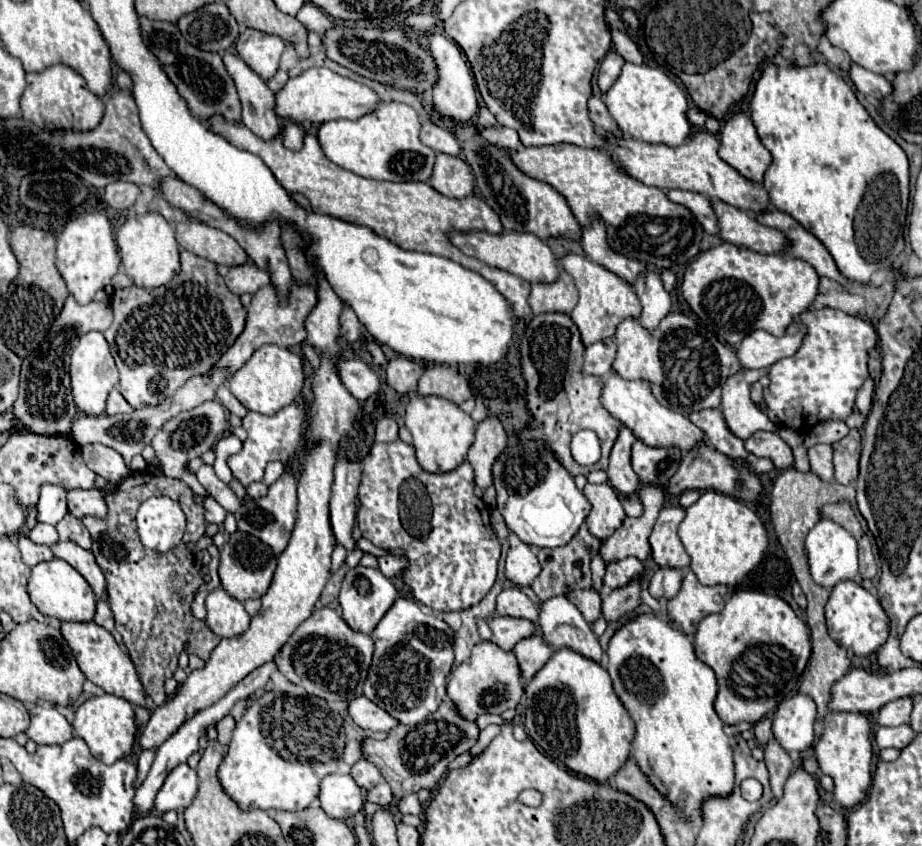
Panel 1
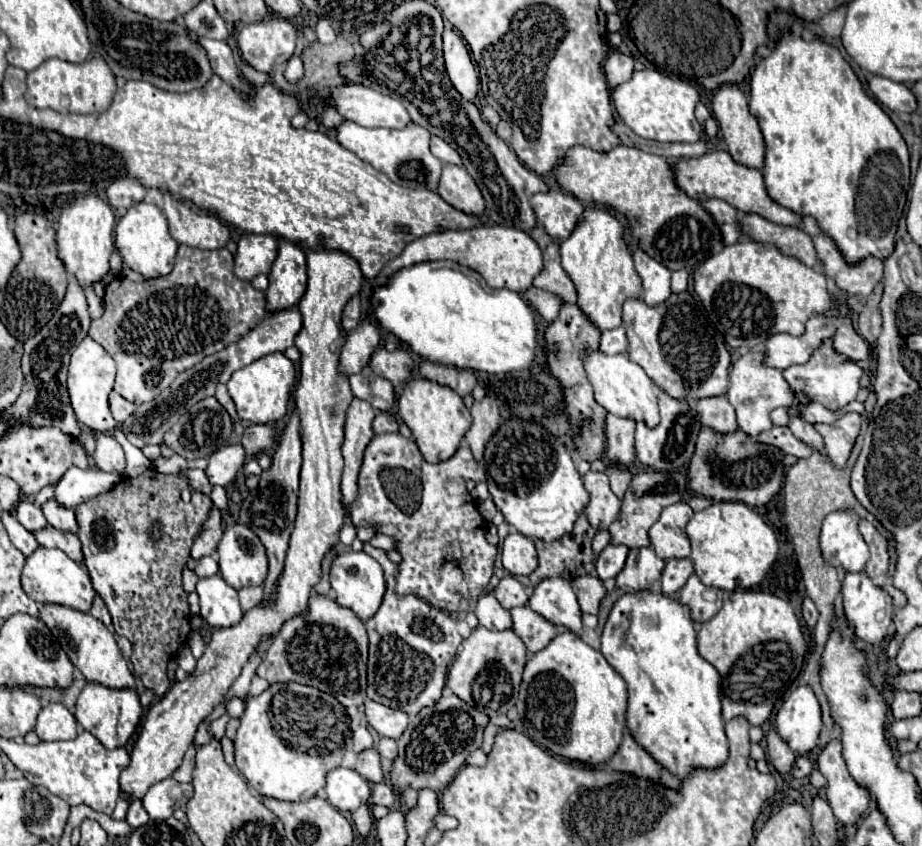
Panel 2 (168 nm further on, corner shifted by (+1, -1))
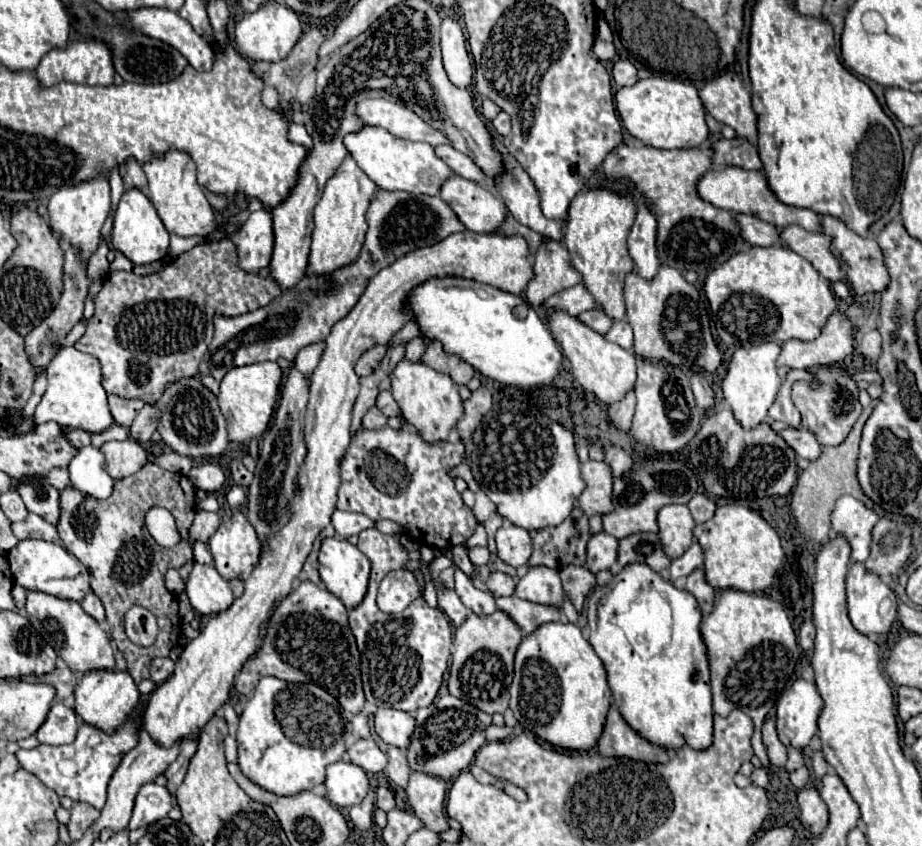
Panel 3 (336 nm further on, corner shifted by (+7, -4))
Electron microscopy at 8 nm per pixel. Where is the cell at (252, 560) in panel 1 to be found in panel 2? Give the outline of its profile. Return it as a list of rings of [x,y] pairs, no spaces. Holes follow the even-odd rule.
[[[243,523],[227,527],[217,553],[221,575],[233,589],[263,585],[269,569],[265,547]]]

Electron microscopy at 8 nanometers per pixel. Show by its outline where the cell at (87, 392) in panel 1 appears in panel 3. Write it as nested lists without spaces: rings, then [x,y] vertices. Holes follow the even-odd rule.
[[[73,346],[61,348],[47,366],[47,390],[35,410],[33,422],[38,425],[49,420],[67,428],[87,430],[91,434],[105,432],[115,424],[107,406],[107,394],[101,386],[101,366],[93,356],[77,352]]]

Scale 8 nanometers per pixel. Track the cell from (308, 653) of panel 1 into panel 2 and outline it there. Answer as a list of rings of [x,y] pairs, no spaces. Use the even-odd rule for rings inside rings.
[[[311,595],[307,613],[293,617],[273,637],[257,675],[269,683],[301,683],[331,693],[343,707],[361,707],[367,701],[367,631],[351,609],[337,605],[331,597]]]

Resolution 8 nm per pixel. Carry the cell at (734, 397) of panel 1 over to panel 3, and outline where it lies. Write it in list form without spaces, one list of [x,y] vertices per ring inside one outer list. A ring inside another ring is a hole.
[[[765,342],[751,348],[737,348],[731,358],[731,364],[721,388],[727,404],[731,406],[735,418],[741,422],[743,428],[755,428],[757,424],[767,420],[767,410],[777,398],[777,390],[781,386],[781,378],[777,374],[779,354],[781,354],[779,342]]]

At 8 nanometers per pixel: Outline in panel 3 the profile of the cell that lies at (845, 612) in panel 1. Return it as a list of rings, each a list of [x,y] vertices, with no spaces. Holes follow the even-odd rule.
[[[853,562],[847,574],[847,608],[853,626],[863,634],[887,634],[897,618],[897,594],[861,562]]]

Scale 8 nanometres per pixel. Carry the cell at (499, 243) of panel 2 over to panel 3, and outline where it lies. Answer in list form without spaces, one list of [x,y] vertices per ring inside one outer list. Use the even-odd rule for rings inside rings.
[[[469,230],[457,232],[443,242],[403,256],[393,266],[373,276],[355,308],[331,328],[319,366],[311,376],[311,394],[305,416],[307,454],[299,468],[297,490],[287,504],[289,522],[267,538],[267,546],[261,548],[259,564],[245,580],[243,596],[235,598],[225,612],[217,612],[209,618],[205,630],[201,630],[201,634],[183,648],[171,678],[159,684],[153,692],[143,716],[143,728],[155,744],[169,748],[179,740],[197,738],[211,716],[229,700],[235,674],[259,648],[261,624],[269,620],[279,598],[293,590],[295,578],[311,552],[313,540],[331,522],[341,484],[339,464],[351,442],[351,416],[359,394],[359,378],[355,376],[353,366],[361,354],[375,344],[389,344],[393,334],[413,318],[405,312],[405,298],[413,288],[429,278],[459,276],[491,284],[515,296],[523,294],[527,282],[533,278],[527,254],[527,242],[519,236],[507,238],[503,234],[477,234]]]

